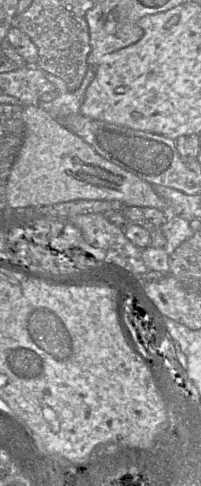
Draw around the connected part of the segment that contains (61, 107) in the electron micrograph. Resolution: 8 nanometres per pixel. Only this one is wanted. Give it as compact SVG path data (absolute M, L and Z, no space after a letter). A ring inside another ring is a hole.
M88 65L88 70L82 81L80 87L76 90L70 91L65 81L55 74L45 72L46 78L52 82L58 91L56 99L50 102L40 102L38 106L48 111L57 121L68 115L74 115L80 113L80 107L82 105L85 92L89 84L92 82L95 76L95 67Z

